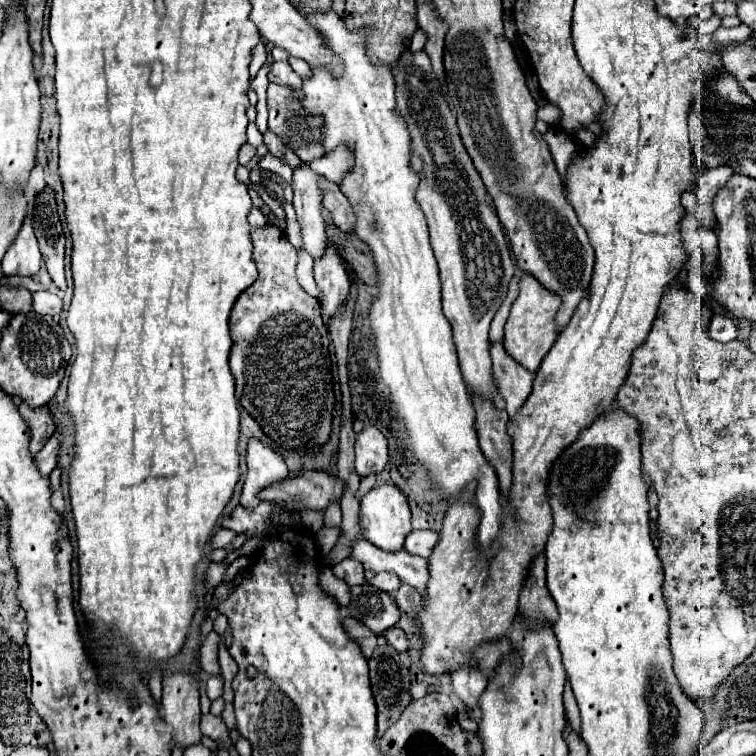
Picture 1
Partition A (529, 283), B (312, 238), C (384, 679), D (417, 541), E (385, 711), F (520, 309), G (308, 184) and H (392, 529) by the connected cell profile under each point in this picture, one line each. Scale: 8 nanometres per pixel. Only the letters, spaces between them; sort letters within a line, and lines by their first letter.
A F
B G
C E
D
H

